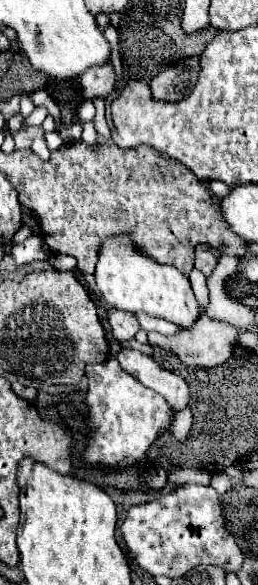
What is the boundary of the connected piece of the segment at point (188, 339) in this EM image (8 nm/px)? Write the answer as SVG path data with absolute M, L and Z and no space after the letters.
M204 314L204 318L200 318L196 322L196 326L192 326L188 330L182 329L173 336L167 337L158 334L158 332L148 332L150 344L156 344L165 350L172 351L188 366L202 366L202 368L212 368L212 366L224 364L230 358L232 348L236 344L234 338L236 338L236 328L232 328L230 324L224 324L224 322L210 320L206 314Z

